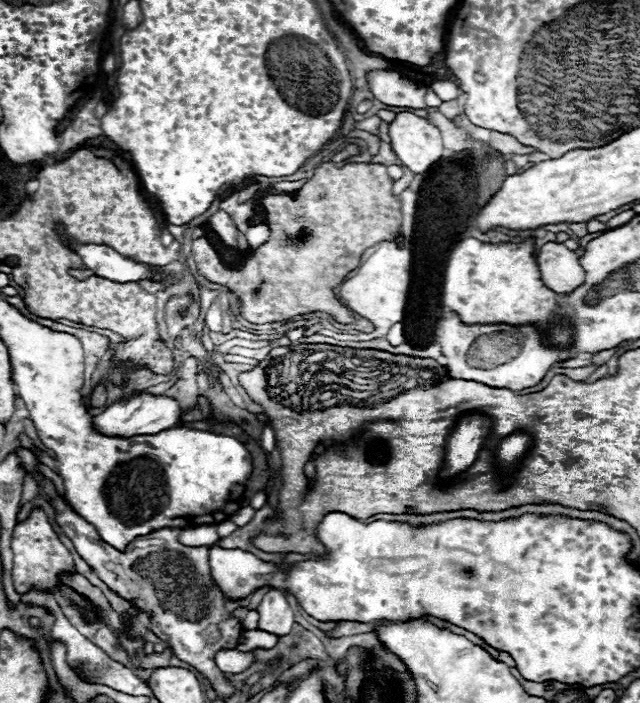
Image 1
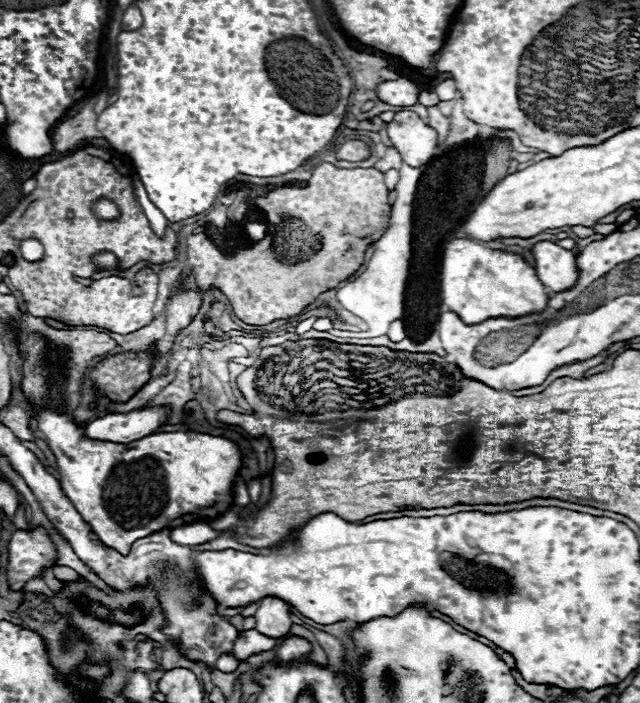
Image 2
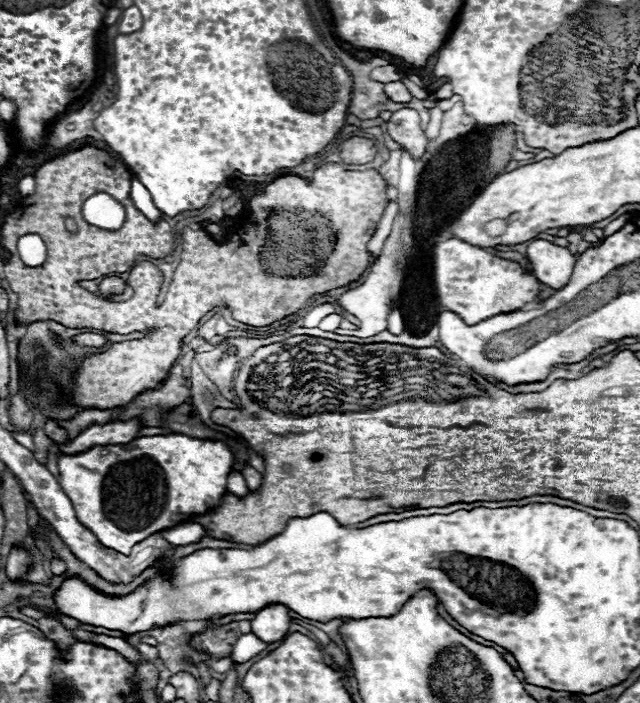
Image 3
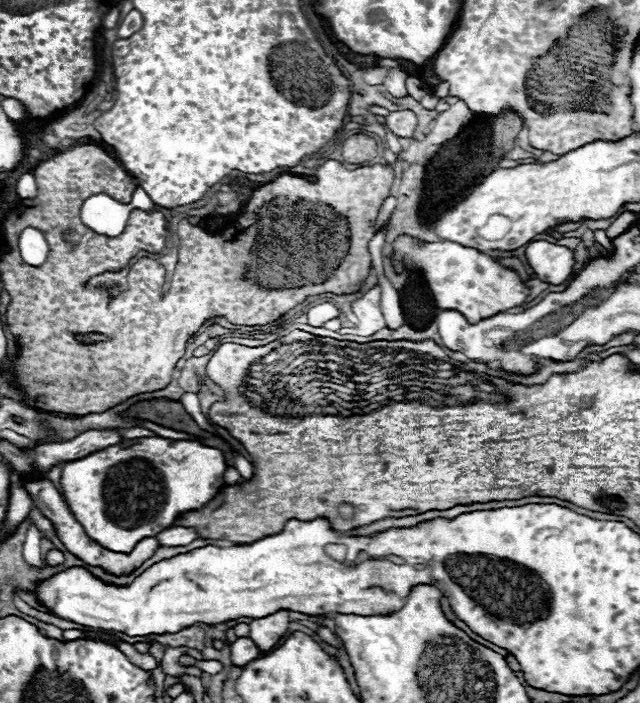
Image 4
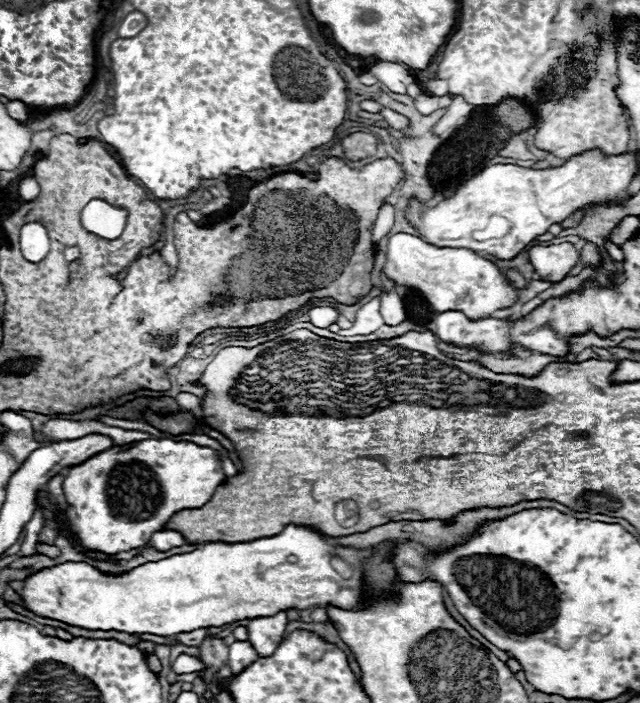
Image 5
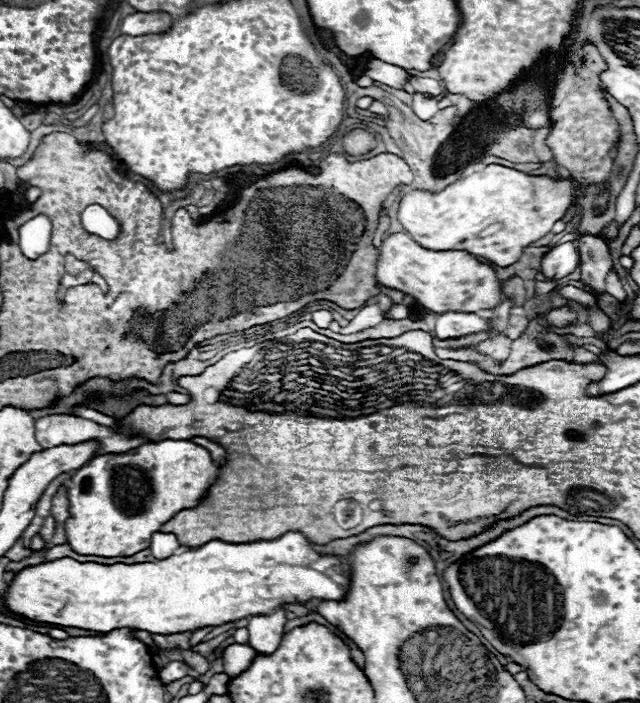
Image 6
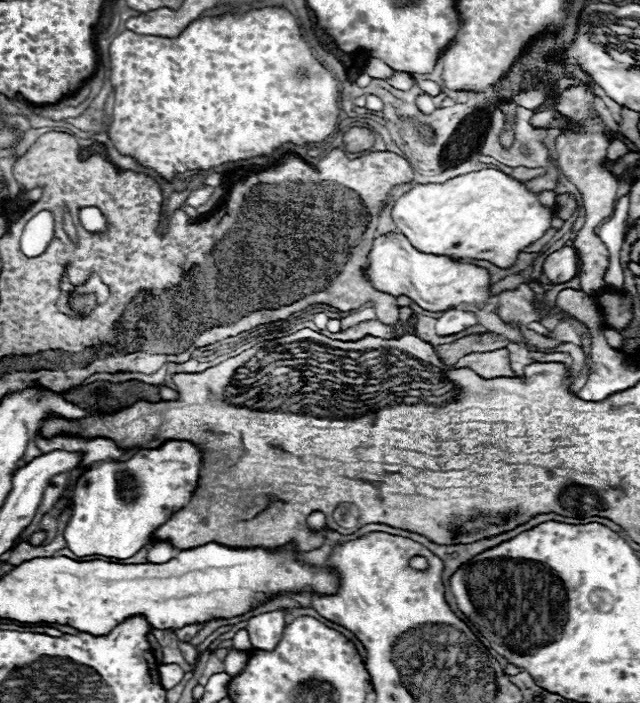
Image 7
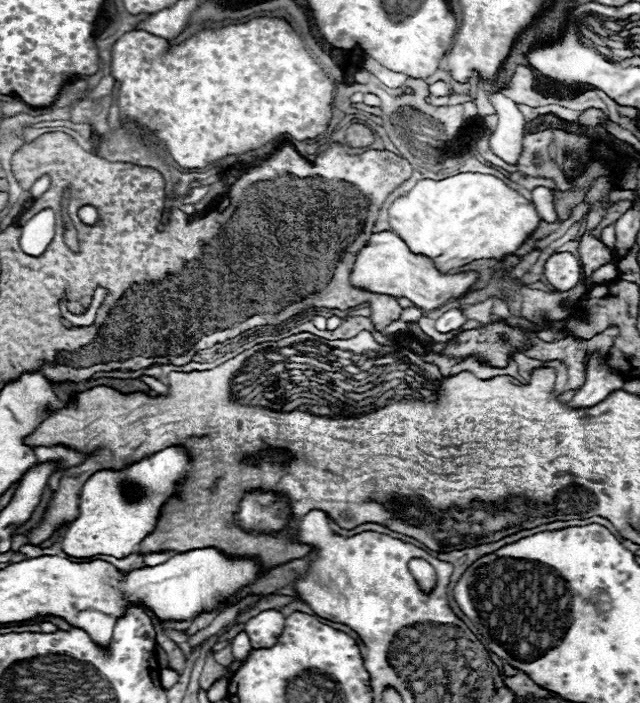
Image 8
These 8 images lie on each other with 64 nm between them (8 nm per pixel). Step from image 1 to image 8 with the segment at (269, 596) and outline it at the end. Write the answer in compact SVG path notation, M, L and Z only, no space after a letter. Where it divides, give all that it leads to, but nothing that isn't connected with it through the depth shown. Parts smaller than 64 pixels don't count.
M264 610L246 622L244 632L250 636L252 648L274 646L284 628L284 616L278 610Z

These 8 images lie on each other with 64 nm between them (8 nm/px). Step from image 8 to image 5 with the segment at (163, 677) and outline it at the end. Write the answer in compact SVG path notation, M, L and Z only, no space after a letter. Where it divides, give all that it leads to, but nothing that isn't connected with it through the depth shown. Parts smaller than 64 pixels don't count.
M180 654L180 656L174 660L174 672L178 672L178 674L199 672L203 670L206 670L206 664L200 662L197 657Z

